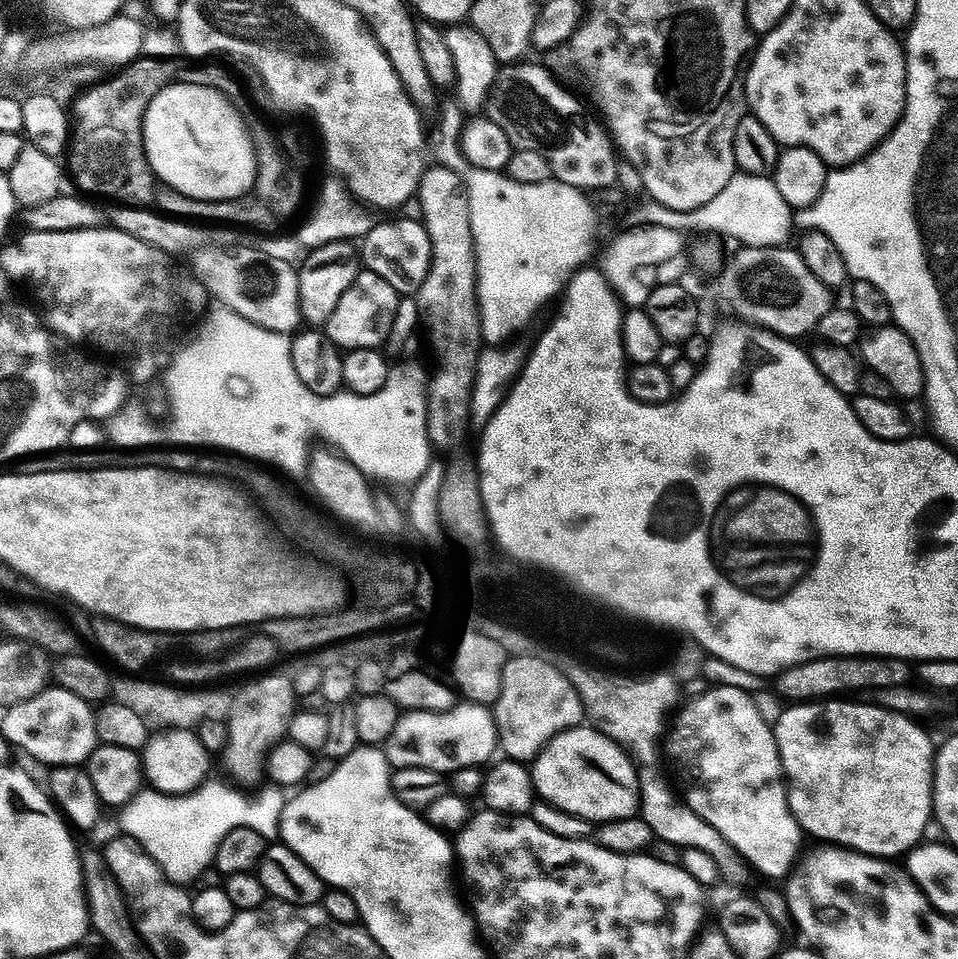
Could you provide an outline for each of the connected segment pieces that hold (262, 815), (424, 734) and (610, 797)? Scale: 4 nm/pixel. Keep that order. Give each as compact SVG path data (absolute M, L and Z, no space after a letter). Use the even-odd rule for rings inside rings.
M209 778L186 796L141 790L119 809L123 835L135 840L148 855L154 857L173 884L187 886L207 864L209 867L213 863L218 842L222 842L230 830L253 828L265 838L279 837L286 796L279 787L267 787L247 796L224 780Z
M458 702L453 708L445 712L405 711L398 718L394 730L390 730L390 738L382 746L382 751L384 755L388 757L389 765L391 765L393 769L425 768L426 770L451 774L457 772L459 768L484 766L487 765L498 752L496 718L491 707L471 702Z
M577 726L575 728L567 728L564 732L559 732L549 744L537 754L535 760L531 761L530 771L532 773L532 784L536 788L536 795L541 800L545 800L547 804L558 806L562 810L566 810L570 814L574 814L583 820L592 821L593 825L599 826L608 824L612 820L621 820L622 818L630 818L637 815L640 811L640 794L639 794L639 780L636 777L636 765L633 763L632 757L623 748L611 740L606 734L600 732L599 728L595 726Z

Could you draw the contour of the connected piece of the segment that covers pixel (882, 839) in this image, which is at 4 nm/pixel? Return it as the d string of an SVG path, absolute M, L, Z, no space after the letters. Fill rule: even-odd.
M828 698L823 702L796 702L791 706L788 706L788 709L785 710L784 713L781 714L777 720L774 720L774 731L776 733L776 745L778 746L778 754L780 755L780 767L786 777L786 787L788 790L788 805L790 806L790 810L794 814L794 818L800 824L801 829L805 833L808 832L813 836L814 839L820 840L816 842L823 842L828 846L839 846L841 848L845 848L847 850L851 850L853 852L861 852L862 854L866 854L867 856L878 856L881 858L900 858L907 853L908 849L915 848L917 844L921 843L924 831L928 828L928 820L933 819L934 813L932 810L932 769L934 767L934 743L932 744L932 740L927 736L926 733L923 732L922 729L919 728L917 721L908 715L904 715L902 713L892 712L889 708L881 708L879 704L875 702L869 702L869 704L859 704L859 699L856 698Z

